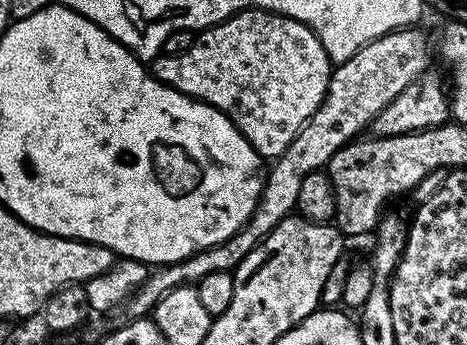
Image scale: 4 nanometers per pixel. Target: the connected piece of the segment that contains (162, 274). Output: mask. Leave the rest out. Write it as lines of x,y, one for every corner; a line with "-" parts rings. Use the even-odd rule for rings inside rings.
402,29
392,31
359,49
347,61
336,64
333,76
329,78
329,88
325,100
319,109
310,117
303,129
287,145
287,149
277,159
272,160
268,168
265,184
261,190
261,201
253,211
253,216
237,230
231,238
214,247
203,249
191,257
178,263
166,263
158,266
150,274
149,280
132,295
127,304
128,314
134,319
144,319
152,312
153,306
167,293
176,287
196,285
207,273
223,273
236,271
237,267
251,253
251,249
259,246
264,239
283,220
290,218
297,210
299,201
299,181
307,177
307,173
328,168
331,157
346,143
356,140
361,131
370,126
373,118
381,112
407,85
411,85
420,75
426,74
429,67
429,39
421,29

